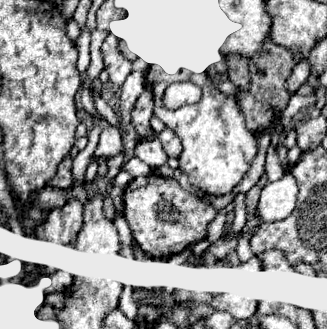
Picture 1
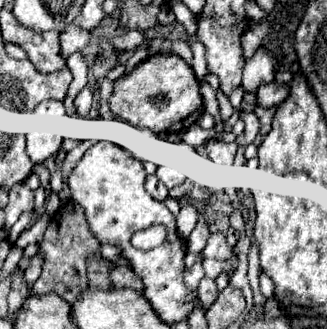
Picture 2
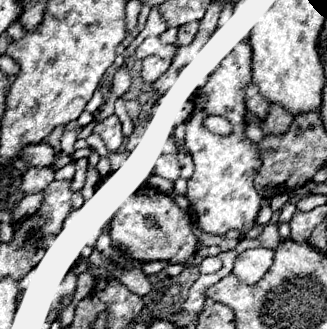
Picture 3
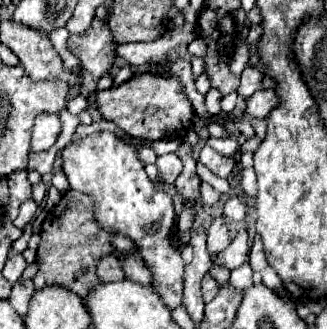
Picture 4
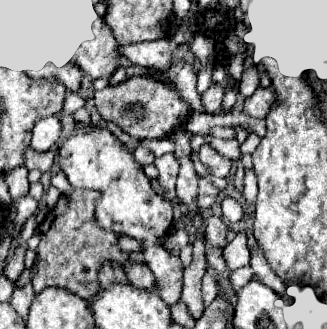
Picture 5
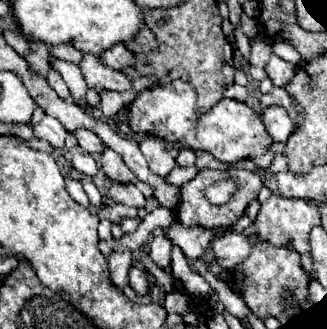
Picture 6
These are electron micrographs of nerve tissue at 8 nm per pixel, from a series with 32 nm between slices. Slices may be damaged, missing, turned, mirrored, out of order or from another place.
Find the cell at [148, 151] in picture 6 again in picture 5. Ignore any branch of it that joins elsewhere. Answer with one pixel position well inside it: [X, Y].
[169, 166]

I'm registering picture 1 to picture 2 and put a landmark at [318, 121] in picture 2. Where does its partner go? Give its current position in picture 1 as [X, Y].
[11, 164]

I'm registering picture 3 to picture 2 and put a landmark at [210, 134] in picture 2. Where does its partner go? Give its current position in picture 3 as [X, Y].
[108, 153]

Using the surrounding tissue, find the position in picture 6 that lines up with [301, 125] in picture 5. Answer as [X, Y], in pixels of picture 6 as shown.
[71, 274]

